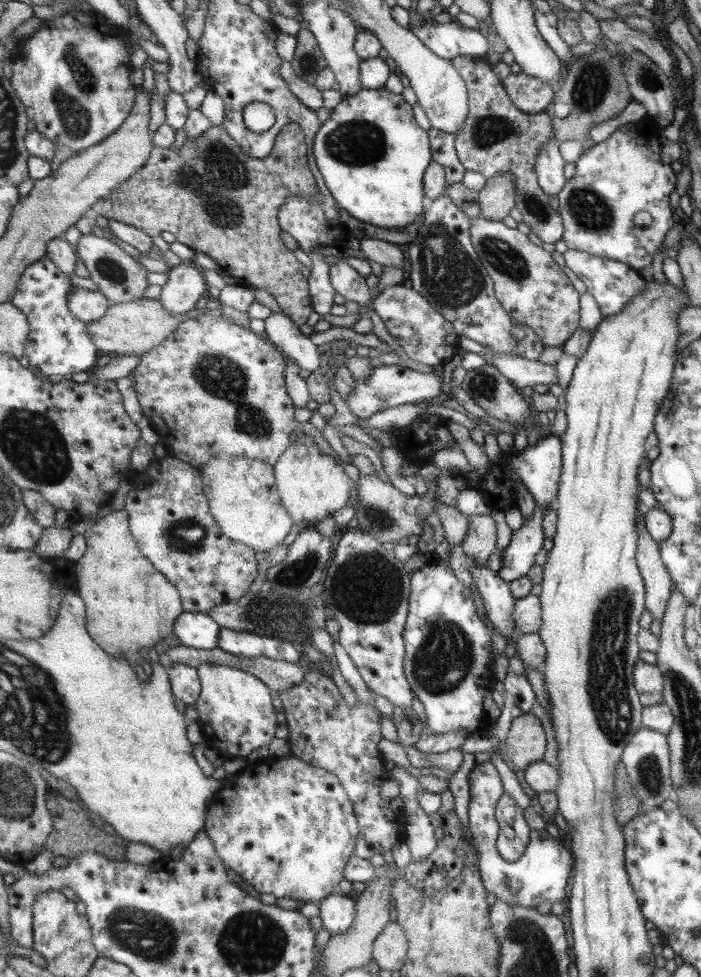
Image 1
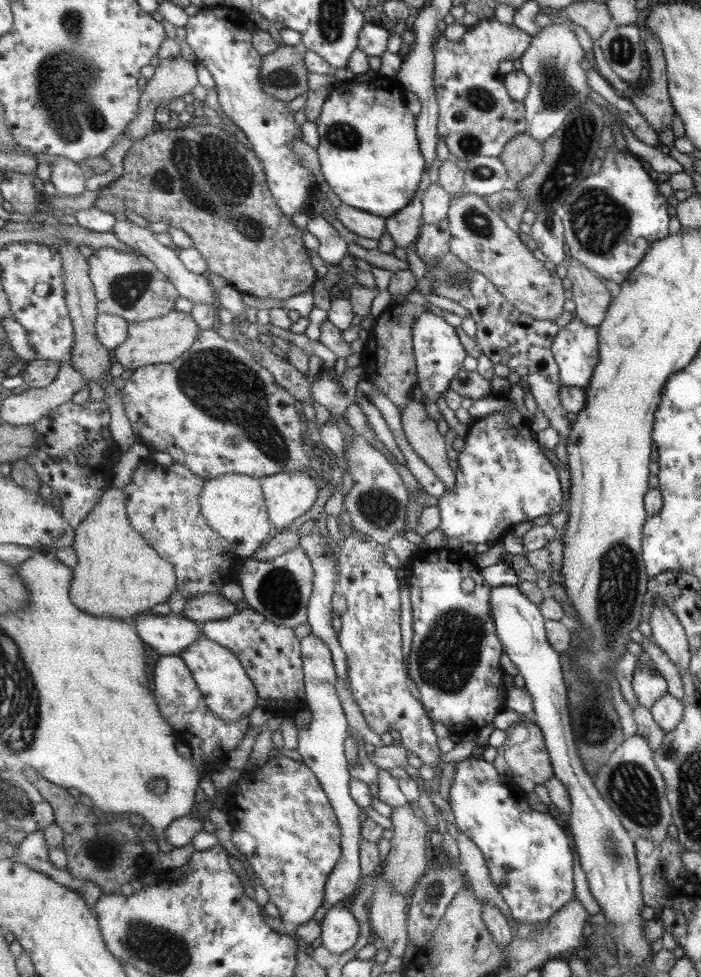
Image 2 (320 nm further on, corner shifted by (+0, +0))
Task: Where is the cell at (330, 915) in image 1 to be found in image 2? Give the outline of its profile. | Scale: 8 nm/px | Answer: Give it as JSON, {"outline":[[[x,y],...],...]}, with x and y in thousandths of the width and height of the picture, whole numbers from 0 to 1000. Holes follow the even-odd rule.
{"outline":[[[481,927],[466,929],[455,948],[458,969],[466,974],[484,980],[492,972],[506,968],[509,944],[495,931],[481,931]]]}

